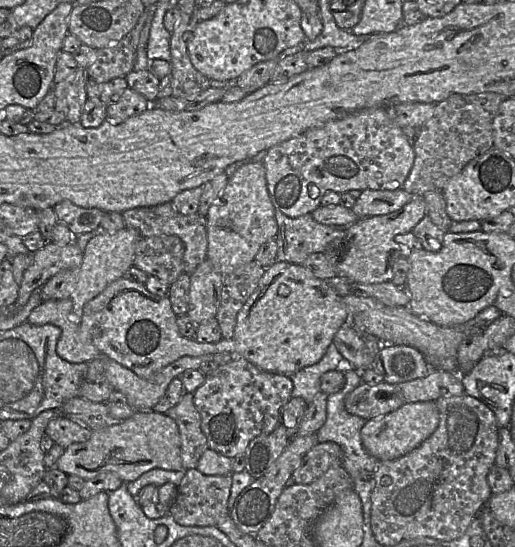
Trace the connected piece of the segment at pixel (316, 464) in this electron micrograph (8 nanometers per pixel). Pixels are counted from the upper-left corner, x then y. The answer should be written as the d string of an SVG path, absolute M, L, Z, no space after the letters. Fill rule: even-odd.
M334 442L318 443L302 458L292 474L297 484L309 484L323 475L329 468L342 465L343 451Z

